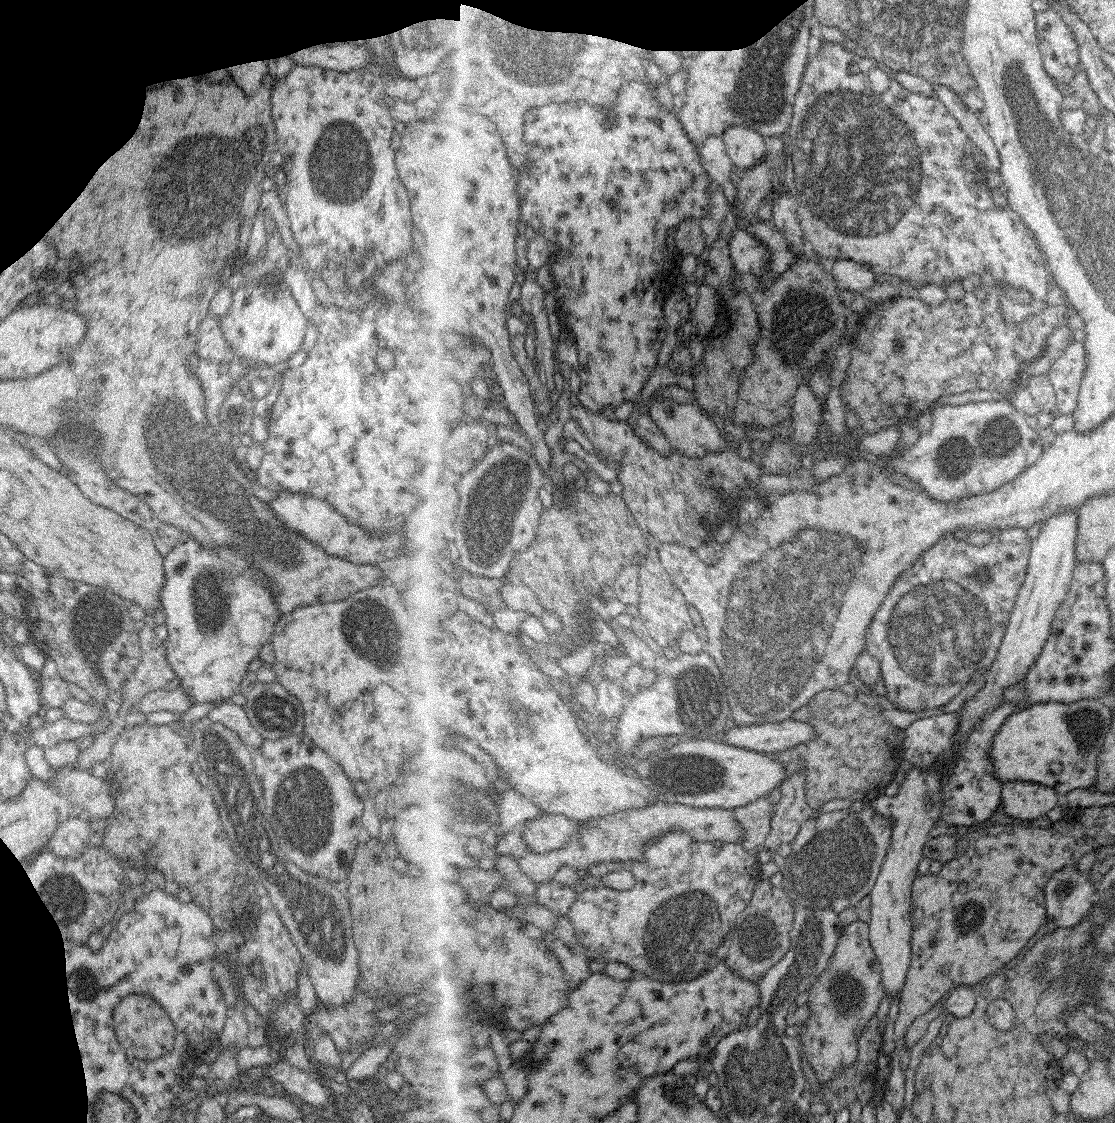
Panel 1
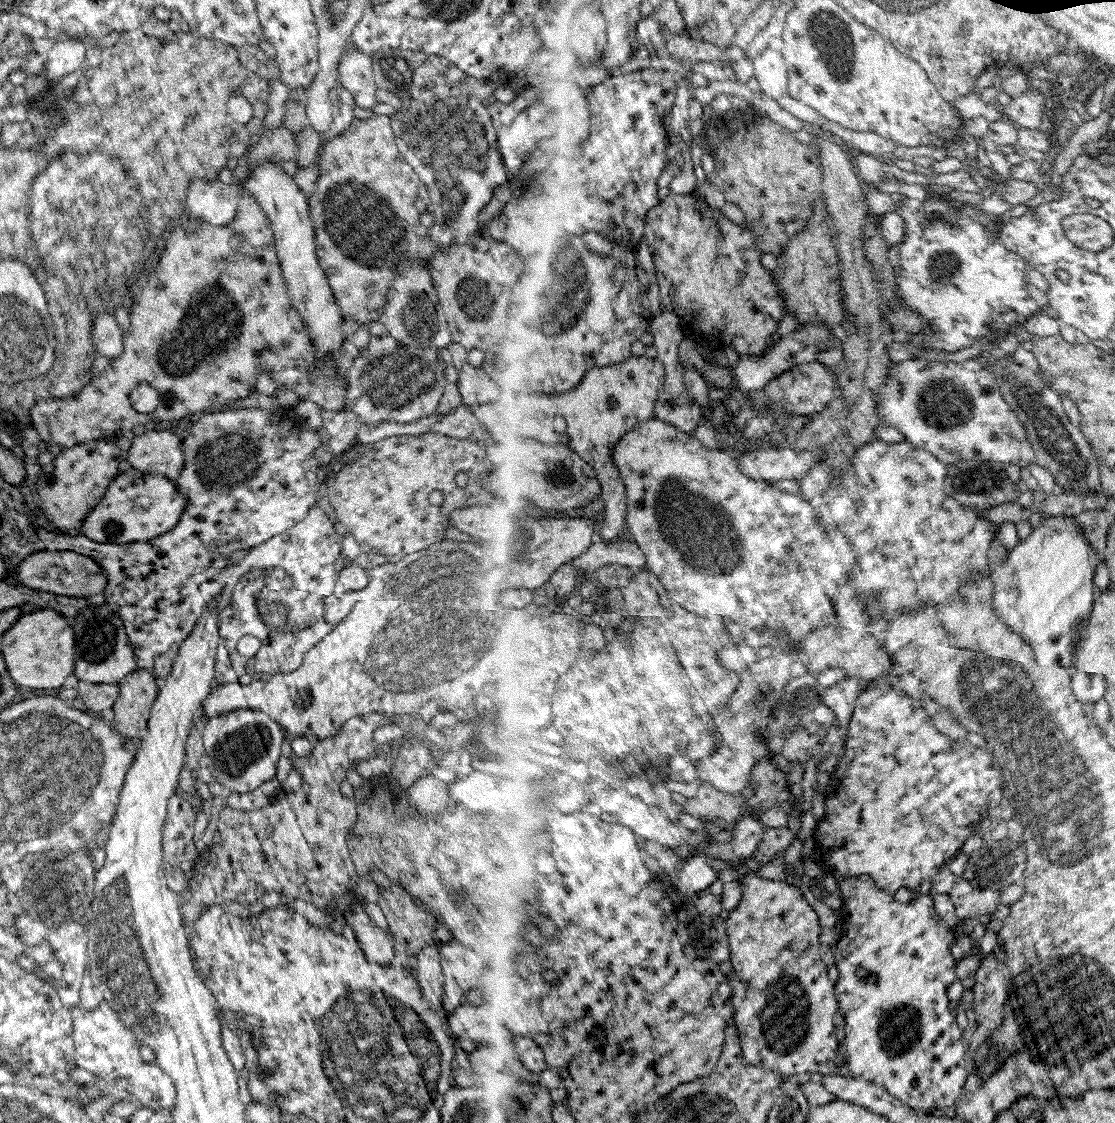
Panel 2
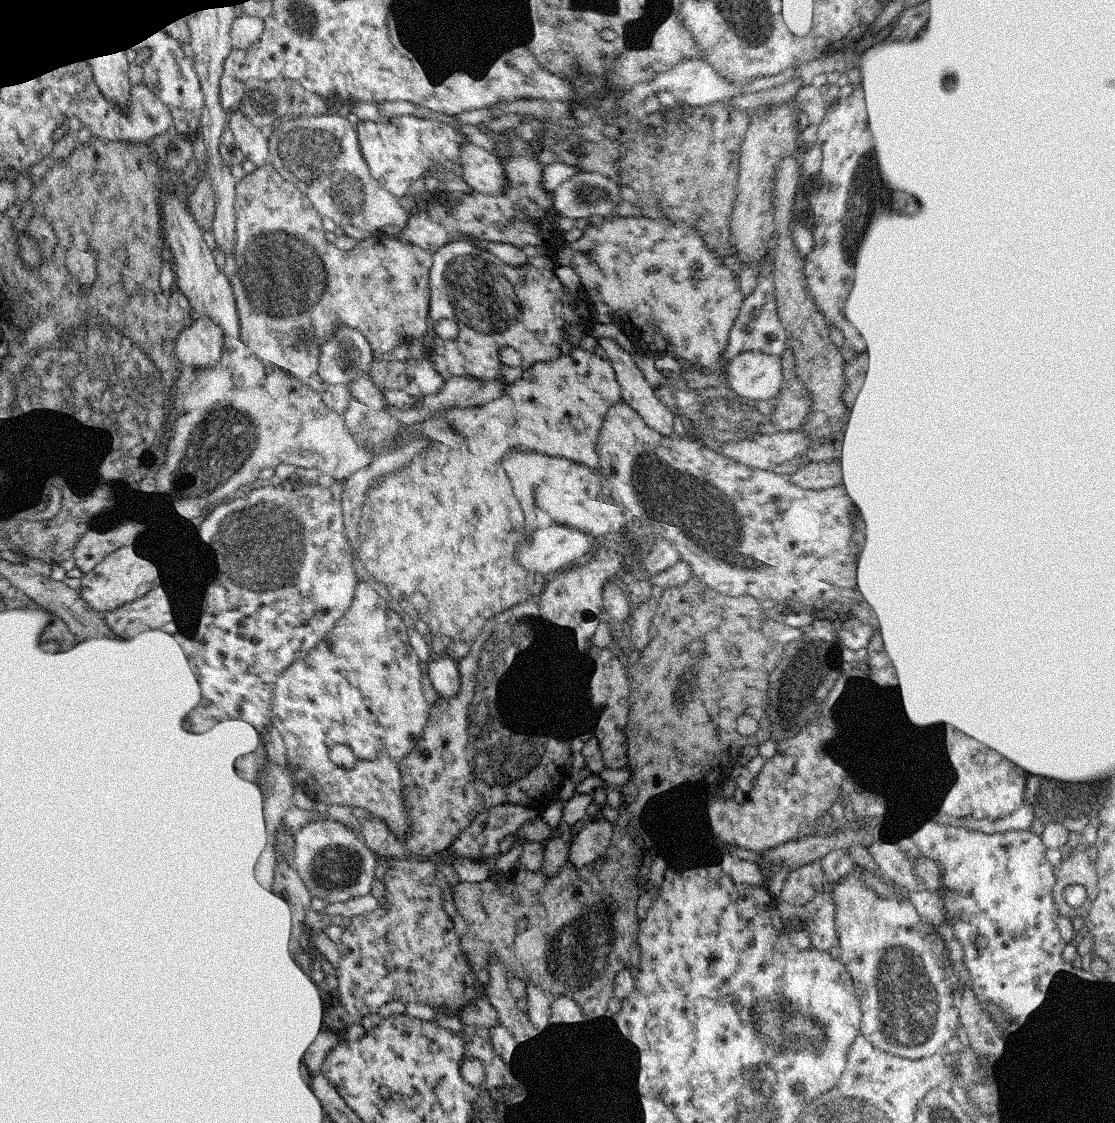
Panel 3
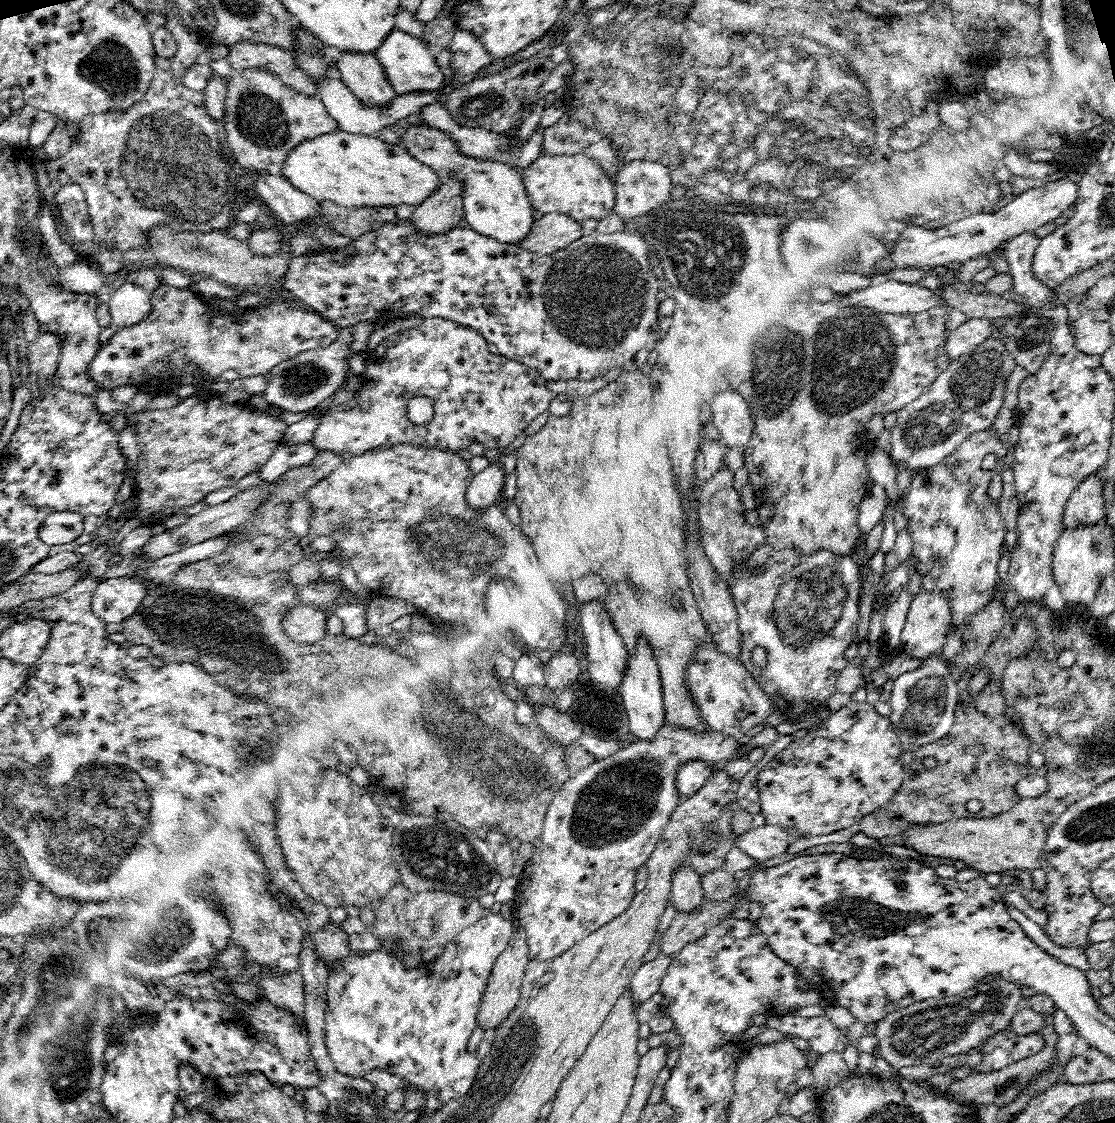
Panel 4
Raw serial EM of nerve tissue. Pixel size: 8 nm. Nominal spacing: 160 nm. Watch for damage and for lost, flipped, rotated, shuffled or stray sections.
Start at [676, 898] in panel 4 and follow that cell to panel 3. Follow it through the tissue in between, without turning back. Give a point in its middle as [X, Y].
[765, 452]

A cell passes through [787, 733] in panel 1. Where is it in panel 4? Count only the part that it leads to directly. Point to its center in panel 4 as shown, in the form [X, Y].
[606, 653]

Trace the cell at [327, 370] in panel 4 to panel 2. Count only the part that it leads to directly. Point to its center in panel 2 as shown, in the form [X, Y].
[243, 749]

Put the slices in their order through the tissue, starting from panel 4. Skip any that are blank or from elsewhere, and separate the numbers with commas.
4, 3, 2, 1

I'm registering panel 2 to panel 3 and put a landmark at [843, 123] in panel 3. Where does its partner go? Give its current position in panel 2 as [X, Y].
[919, 206]

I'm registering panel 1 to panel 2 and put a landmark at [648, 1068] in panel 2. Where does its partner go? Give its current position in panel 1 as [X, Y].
[592, 119]

